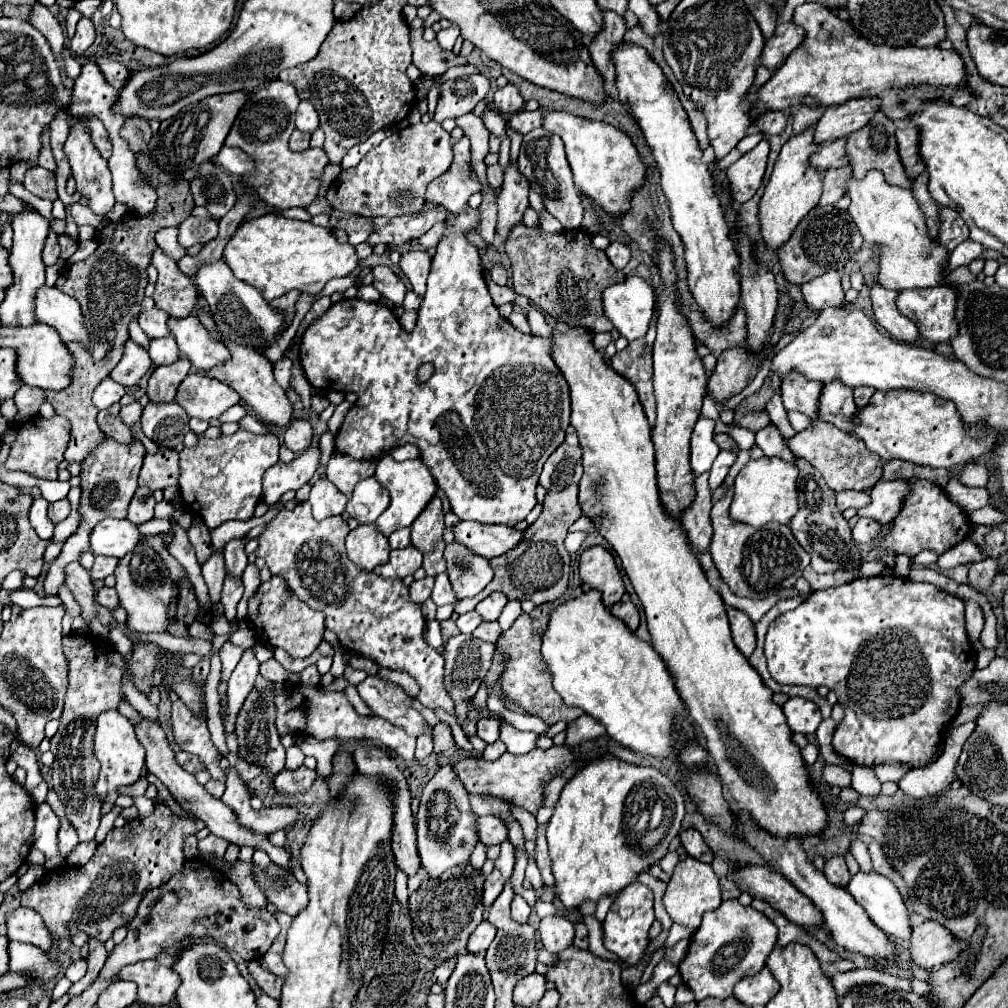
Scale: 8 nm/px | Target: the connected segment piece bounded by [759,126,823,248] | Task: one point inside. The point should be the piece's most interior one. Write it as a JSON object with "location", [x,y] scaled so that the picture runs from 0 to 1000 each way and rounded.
{"location":[789,186]}

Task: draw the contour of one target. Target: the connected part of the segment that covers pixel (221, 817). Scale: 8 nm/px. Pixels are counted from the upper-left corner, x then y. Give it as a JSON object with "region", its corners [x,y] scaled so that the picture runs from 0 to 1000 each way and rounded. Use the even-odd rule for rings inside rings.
{"region":[[[142,712],[140,718],[134,720],[134,726],[136,726],[136,730],[138,730],[138,736],[140,736],[142,742],[146,744],[146,748],[144,748],[146,764],[148,764],[150,768],[154,768],[154,770],[164,778],[164,782],[170,786],[170,790],[172,790],[174,796],[182,802],[182,806],[189,806],[191,810],[199,812],[199,813],[205,817],[205,821],[207,821],[213,829],[223,831],[225,835],[235,837],[235,839],[249,839],[249,841],[253,841],[253,843],[261,843],[261,845],[267,847],[267,851],[269,851],[271,857],[275,857],[275,859],[279,859],[279,861],[291,865],[291,861],[289,861],[289,845],[287,845],[287,843],[271,839],[271,837],[267,835],[267,829],[265,829],[265,827],[249,825],[247,821],[239,819],[237,813],[235,813],[235,808],[231,806],[231,802],[223,800],[221,794],[211,792],[211,790],[209,790],[209,788],[207,788],[207,786],[205,786],[205,784],[193,774],[191,768],[184,766],[184,764],[176,758],[176,754],[174,754],[174,746],[172,746],[172,740],[166,736],[164,726],[160,724],[158,716],[148,716],[146,712]]]}

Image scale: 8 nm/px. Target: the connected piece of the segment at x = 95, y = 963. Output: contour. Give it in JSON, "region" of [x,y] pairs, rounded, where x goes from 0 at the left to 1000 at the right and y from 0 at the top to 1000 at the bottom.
{"region":[[[88,933],[88,948],[86,948],[86,958],[88,958],[88,962],[86,962],[86,966],[84,966],[78,974],[74,974],[74,976],[68,980],[68,984],[66,984],[68,990],[78,988],[84,980],[88,980],[88,978],[94,974],[94,970],[96,970],[98,962],[102,960],[104,952],[106,952],[104,938],[102,938],[100,935],[96,935],[96,933]]]}

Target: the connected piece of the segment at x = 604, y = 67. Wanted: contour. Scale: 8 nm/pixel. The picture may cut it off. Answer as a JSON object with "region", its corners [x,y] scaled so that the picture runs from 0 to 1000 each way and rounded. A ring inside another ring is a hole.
{"region":[[[598,12],[600,28],[598,32],[586,42],[584,54],[588,60],[588,65],[598,75],[602,83],[610,83],[610,62],[608,62],[608,50],[618,42],[620,34],[620,22],[618,16],[610,16],[610,12]]]}

